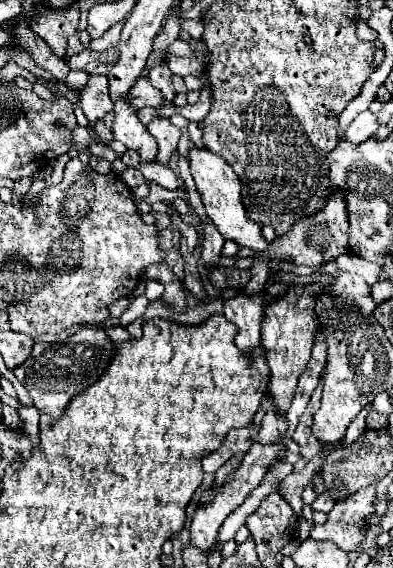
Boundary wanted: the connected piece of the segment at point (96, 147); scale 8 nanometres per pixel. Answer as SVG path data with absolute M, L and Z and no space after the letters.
M92 142L92 152L94 152L96 158L104 158L104 160L108 160L108 162L114 162L114 160L118 158L118 154L116 154L110 146L98 144L98 142Z

